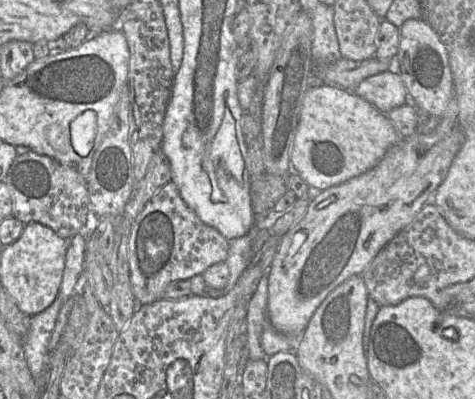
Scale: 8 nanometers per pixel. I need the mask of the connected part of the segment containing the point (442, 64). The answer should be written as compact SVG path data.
M424 18L409 19L400 28L397 58L390 60L389 71L400 74L411 102L436 118L442 116L454 96L448 48Z

